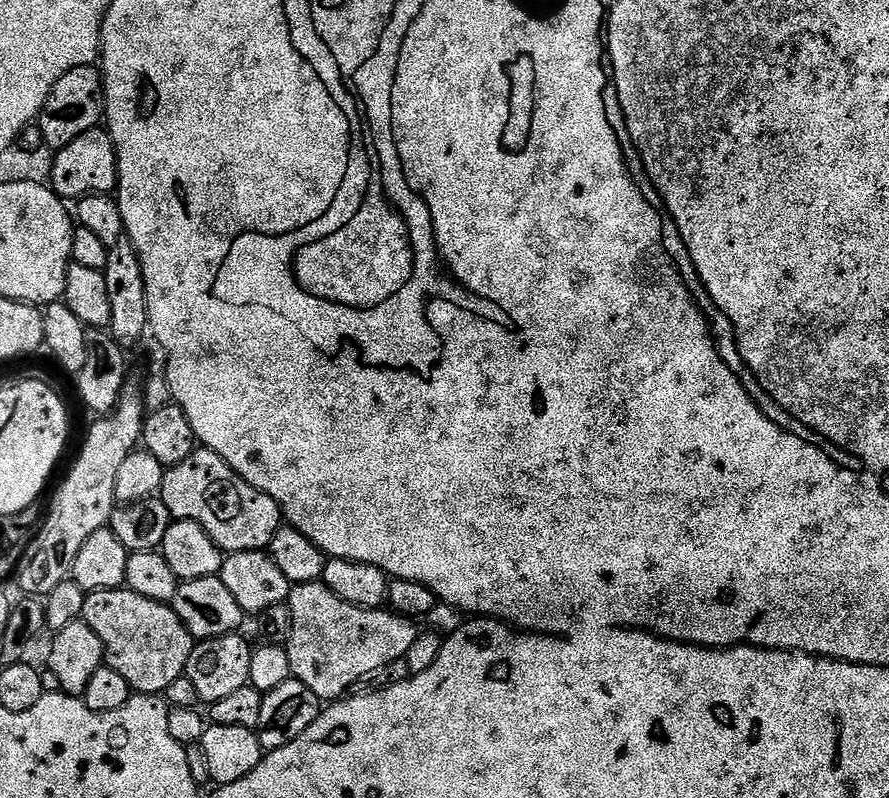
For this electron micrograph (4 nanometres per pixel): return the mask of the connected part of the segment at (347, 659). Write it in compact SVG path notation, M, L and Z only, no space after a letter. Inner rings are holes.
M323 582L295 585L286 603L293 615L293 630L286 645L293 677L310 686L310 690L314 690L321 702L332 702L343 697L352 690L347 688L354 687L359 680L364 680L367 676L368 679L375 677L387 664L405 659L418 634L417 625L408 617L397 616L391 610L354 606L338 598L338 594L334 594L334 590L327 588Z

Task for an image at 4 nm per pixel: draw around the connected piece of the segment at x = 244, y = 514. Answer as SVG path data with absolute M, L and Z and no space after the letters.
M203 446L197 447L186 462L165 471L158 496L164 501L166 510L170 510L173 520L198 522L225 554L267 549L282 526L278 502L274 502L270 494L250 486L250 482L239 476L221 456L214 454L214 450Z

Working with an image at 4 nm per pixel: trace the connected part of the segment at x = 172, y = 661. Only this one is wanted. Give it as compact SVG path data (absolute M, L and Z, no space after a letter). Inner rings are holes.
M121 586L87 593L84 598L82 619L85 624L92 627L94 634L98 634L98 638L102 638L107 667L118 670L118 674L126 678L133 693L142 696L159 696L167 693L170 682L187 673L190 654L196 649L197 641L193 640L190 630L182 626L182 618L178 618L171 603L163 604L154 602L154 598L142 598L142 594L134 594L127 586Z

